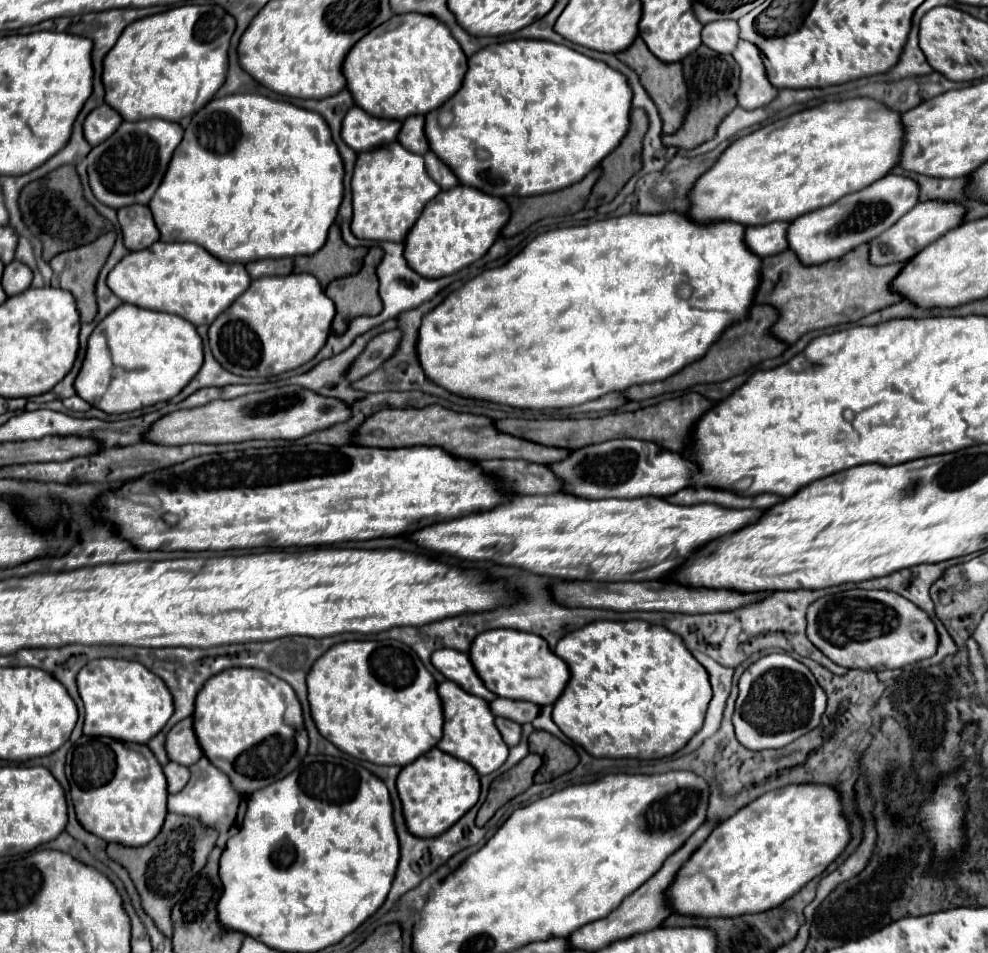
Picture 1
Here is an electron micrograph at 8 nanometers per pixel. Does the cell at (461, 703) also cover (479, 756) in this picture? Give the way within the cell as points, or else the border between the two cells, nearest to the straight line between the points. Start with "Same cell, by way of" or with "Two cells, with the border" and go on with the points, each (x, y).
Same cell, by way of (484, 747)

